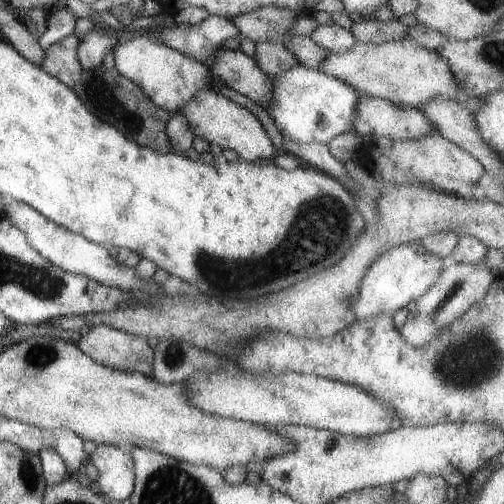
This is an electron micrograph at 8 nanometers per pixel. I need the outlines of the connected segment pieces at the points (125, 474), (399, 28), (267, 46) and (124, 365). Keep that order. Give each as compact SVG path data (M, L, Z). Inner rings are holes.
M98 445L89 454L88 462L96 466L98 484L101 496L108 496L111 500L123 502L132 494L135 474L134 463L130 447Z
M373 16L354 18L350 30L356 42L363 43L400 41L404 36L408 36L408 28L396 18L389 22L379 21Z
M266 41L255 44L256 64L268 77L298 65L296 57L284 46L283 42Z
M99 324L80 337L77 347L105 367L152 377L153 348L144 337Z

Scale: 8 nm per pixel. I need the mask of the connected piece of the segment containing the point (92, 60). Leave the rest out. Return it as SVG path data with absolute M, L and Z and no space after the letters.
M93 29L82 40L77 50L79 61L86 70L92 70L96 67L101 68L102 59L114 48L116 40L112 36L106 36L106 32L98 32Z

